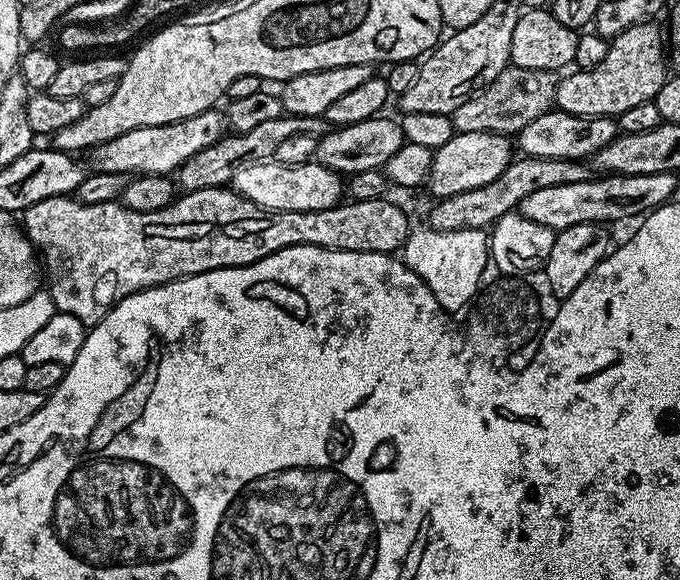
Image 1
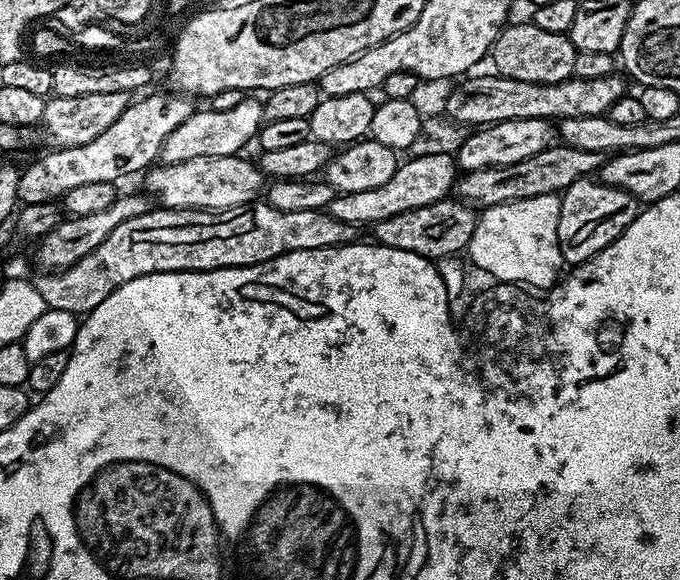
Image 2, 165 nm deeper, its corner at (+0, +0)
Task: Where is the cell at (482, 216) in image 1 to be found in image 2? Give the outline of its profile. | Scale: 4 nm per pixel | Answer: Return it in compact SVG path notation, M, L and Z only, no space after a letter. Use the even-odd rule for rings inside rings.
M445 198L430 206L418 206L418 210L406 210L375 224L375 243L385 244L398 250L410 250L428 260L437 262L444 257L455 257L468 247L474 234L477 213L473 205L459 198Z

